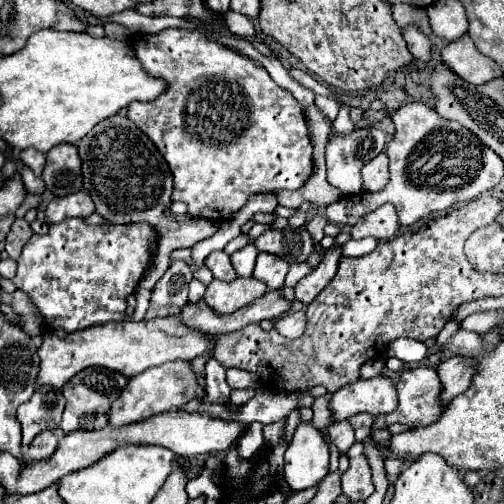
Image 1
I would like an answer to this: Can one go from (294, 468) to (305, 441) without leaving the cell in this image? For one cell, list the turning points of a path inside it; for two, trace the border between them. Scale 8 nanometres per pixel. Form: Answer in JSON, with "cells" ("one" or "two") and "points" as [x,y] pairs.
{"cells":"one","points":[[302,455]]}

